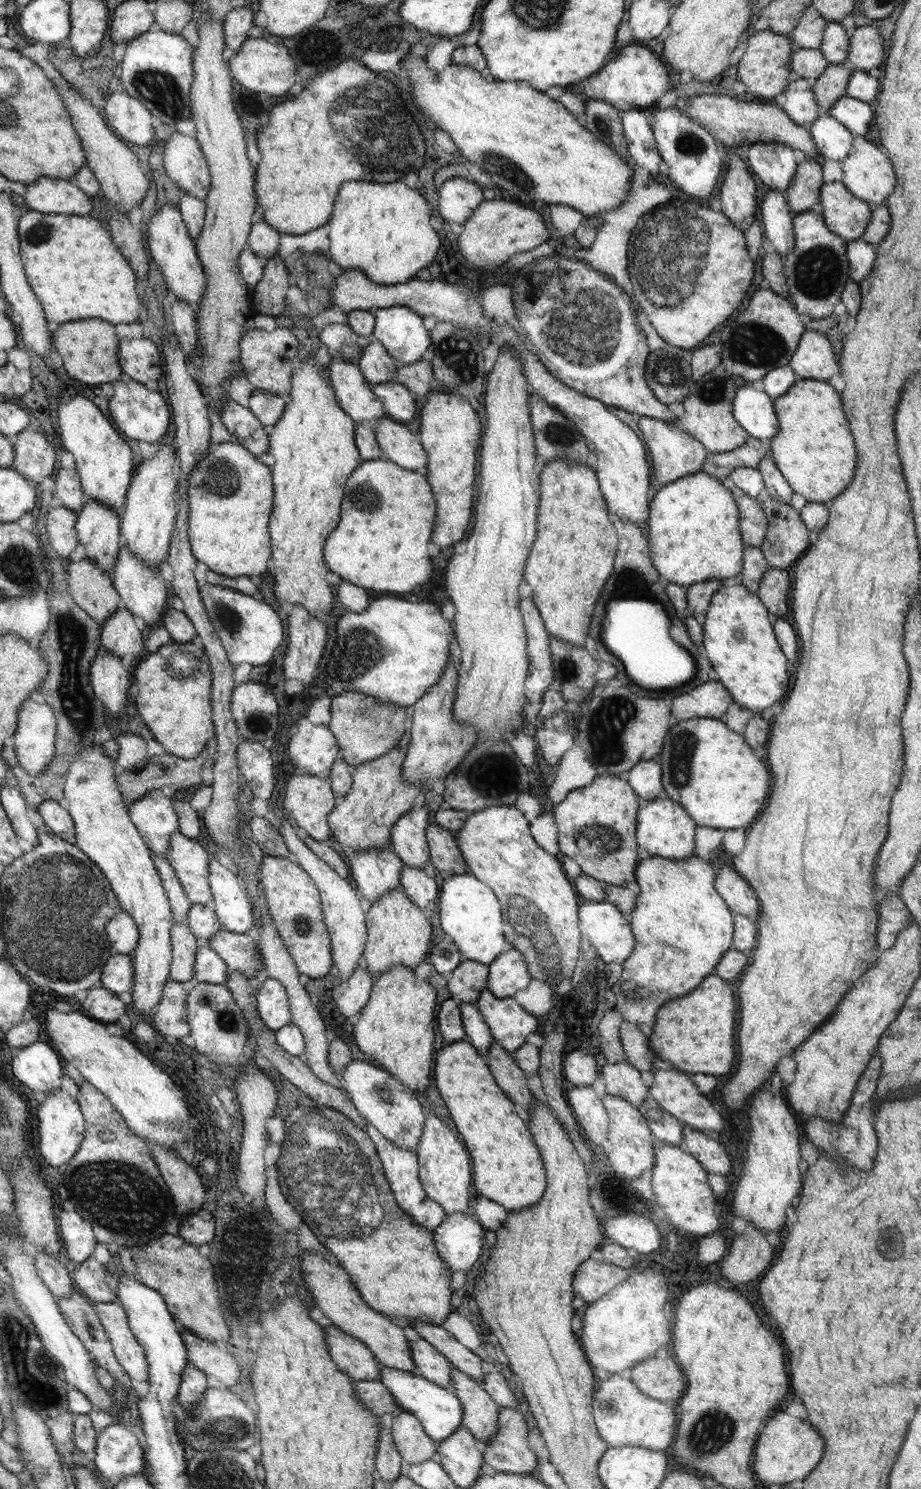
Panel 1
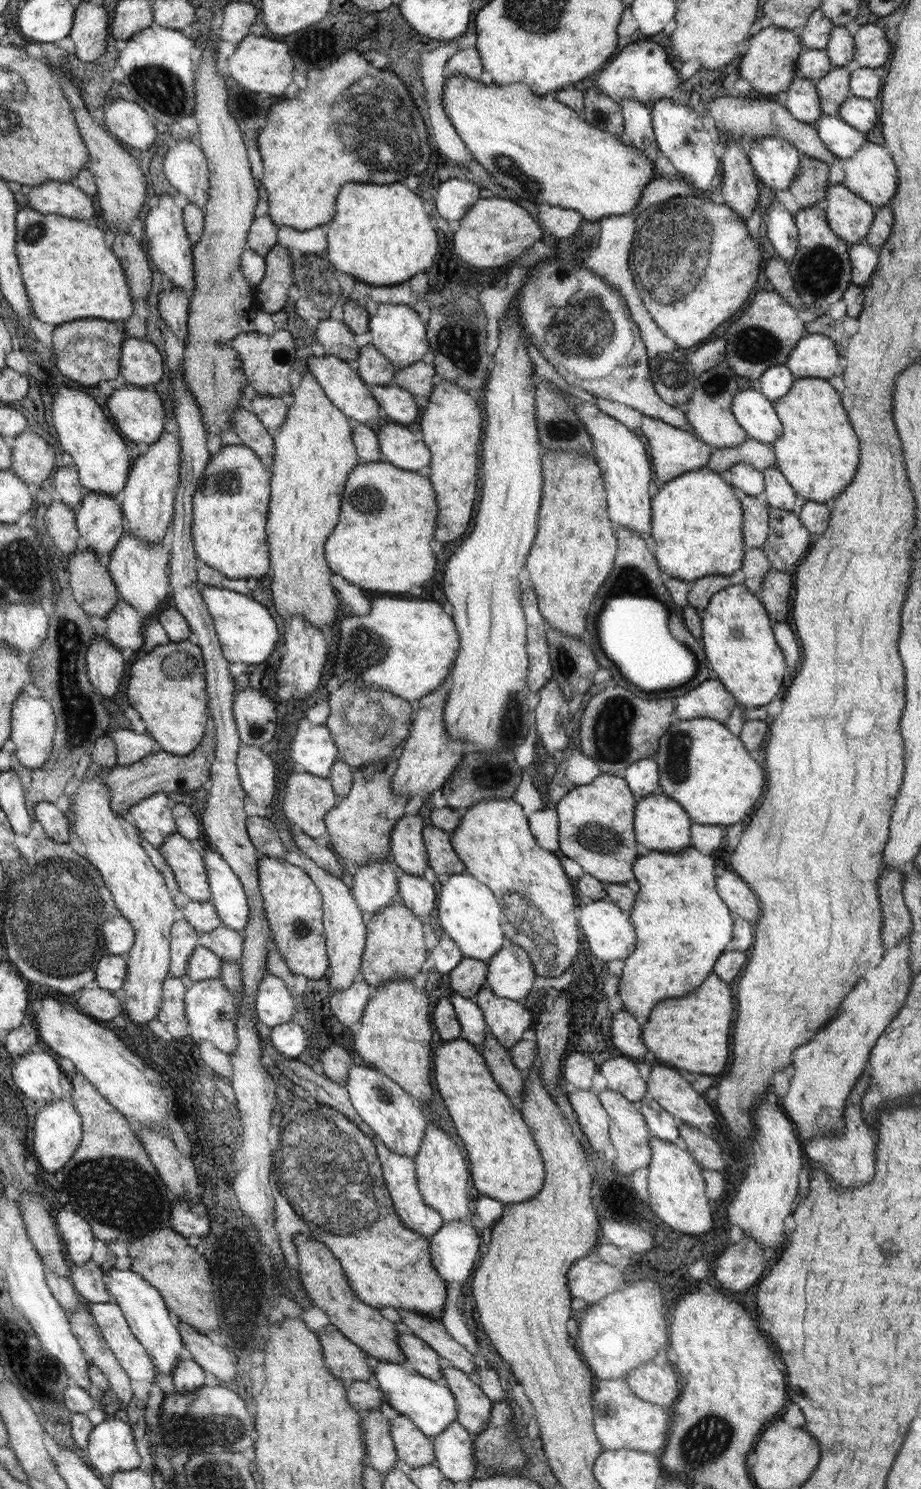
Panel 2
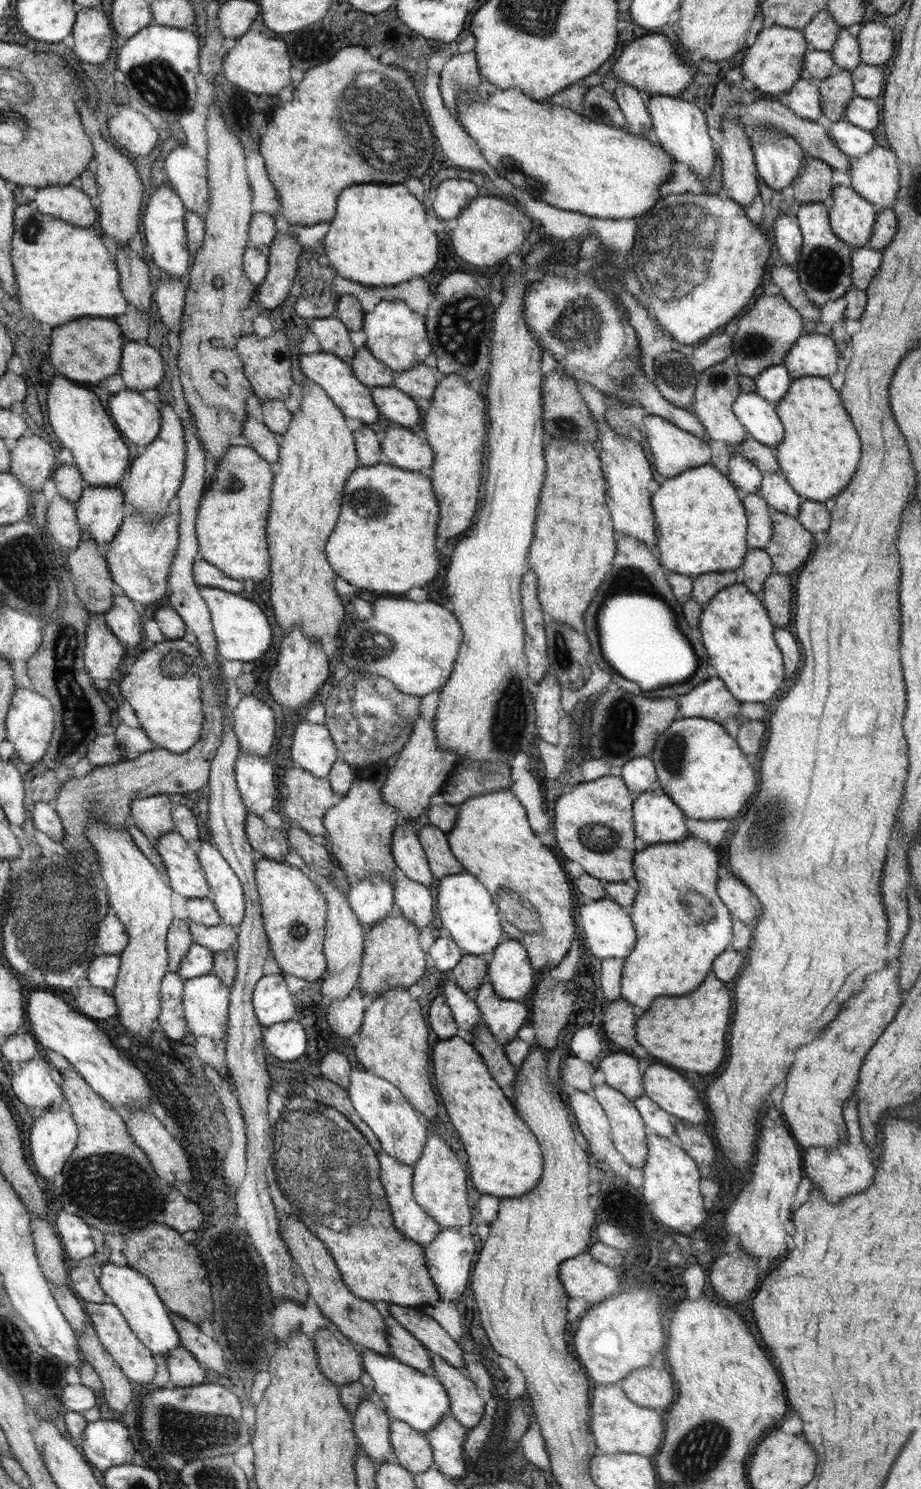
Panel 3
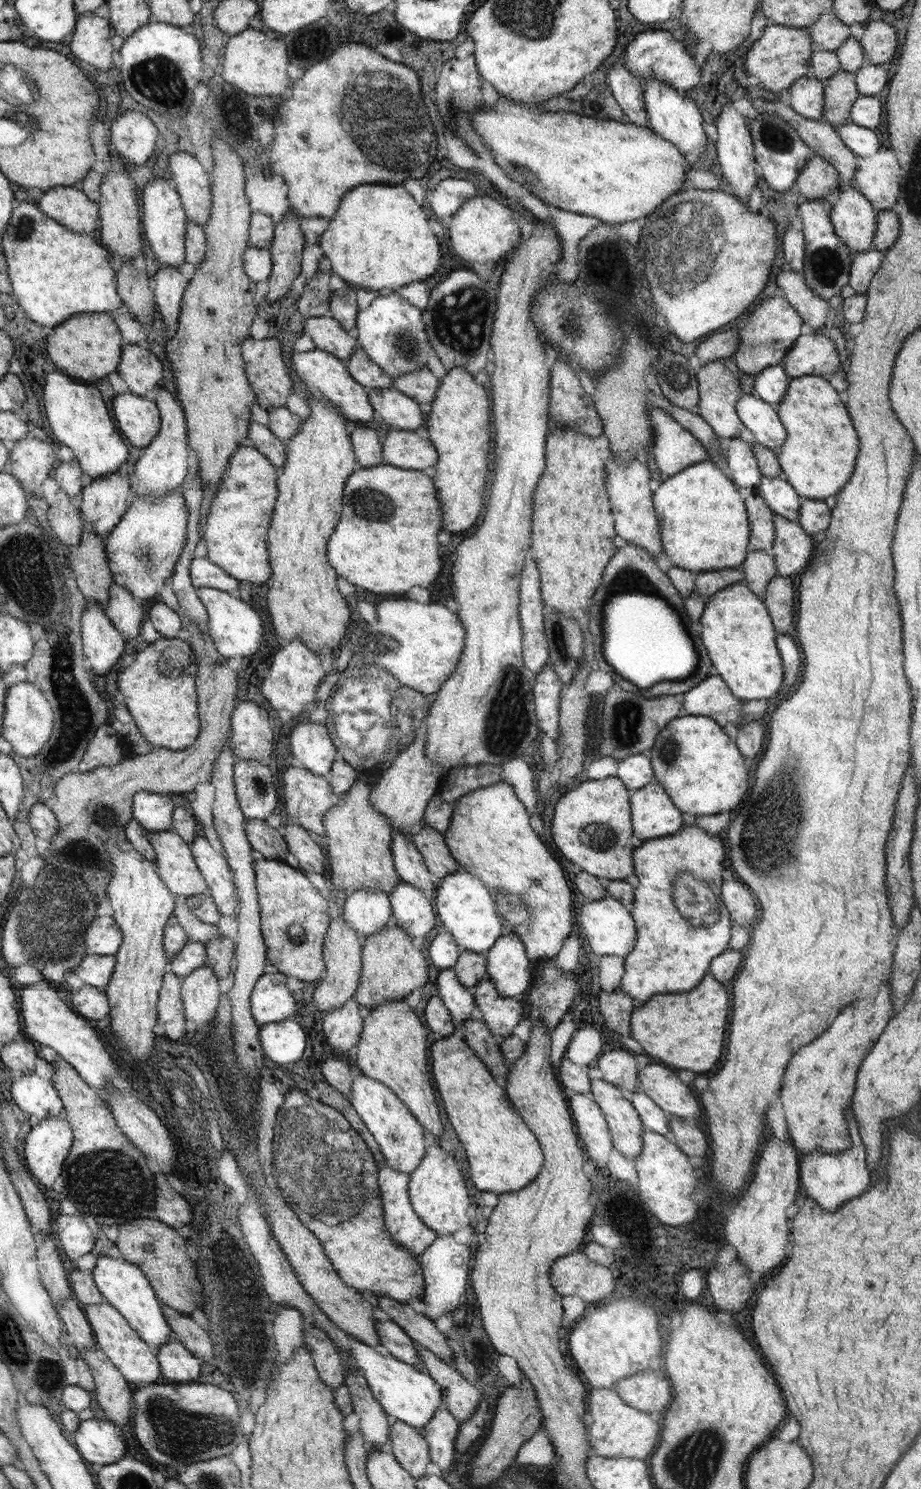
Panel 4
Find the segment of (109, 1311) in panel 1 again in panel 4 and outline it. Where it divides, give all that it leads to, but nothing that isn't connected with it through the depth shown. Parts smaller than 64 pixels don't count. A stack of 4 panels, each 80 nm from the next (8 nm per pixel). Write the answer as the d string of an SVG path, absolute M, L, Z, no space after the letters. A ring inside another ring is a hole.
M86 1304L83 1311L90 1323L95 1342L109 1356L110 1362L122 1373L122 1376L134 1386L156 1383L160 1378L159 1359L156 1347L144 1342L138 1332L111 1304Z

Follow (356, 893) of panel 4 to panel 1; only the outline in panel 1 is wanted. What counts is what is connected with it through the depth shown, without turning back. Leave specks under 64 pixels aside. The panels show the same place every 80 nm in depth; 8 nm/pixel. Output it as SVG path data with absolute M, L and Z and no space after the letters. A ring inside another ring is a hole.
M391 844L356 852L348 865L360 894L371 903L401 886L403 859Z

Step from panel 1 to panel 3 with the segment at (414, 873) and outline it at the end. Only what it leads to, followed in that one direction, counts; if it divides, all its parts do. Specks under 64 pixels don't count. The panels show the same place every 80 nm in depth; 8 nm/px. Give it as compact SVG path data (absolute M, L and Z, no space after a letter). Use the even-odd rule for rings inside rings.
M402 878L394 882L395 906L404 918L411 919L419 930L428 926L434 918L434 896L420 882Z

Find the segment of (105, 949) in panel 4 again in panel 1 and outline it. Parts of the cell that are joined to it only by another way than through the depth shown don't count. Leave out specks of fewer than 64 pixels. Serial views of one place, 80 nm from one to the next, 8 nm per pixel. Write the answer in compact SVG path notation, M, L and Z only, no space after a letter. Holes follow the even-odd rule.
M119 912L106 926L106 936L111 947L120 954L133 957L135 946L139 943L139 925L127 912Z

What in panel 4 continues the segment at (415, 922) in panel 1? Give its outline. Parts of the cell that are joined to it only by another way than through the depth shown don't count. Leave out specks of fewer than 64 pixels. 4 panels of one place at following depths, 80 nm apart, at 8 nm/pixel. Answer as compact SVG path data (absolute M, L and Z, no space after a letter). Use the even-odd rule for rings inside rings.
M394 920L382 931L364 938L363 980L354 997L365 1013L379 1004L408 996L410 992L414 992L416 988L422 988L430 980L424 952L422 949L416 950L412 946L412 941L407 932L400 929L398 922Z

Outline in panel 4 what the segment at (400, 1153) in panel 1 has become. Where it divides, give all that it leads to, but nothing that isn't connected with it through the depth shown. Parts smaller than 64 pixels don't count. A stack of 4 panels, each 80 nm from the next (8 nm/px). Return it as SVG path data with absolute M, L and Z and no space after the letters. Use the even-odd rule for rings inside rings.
M384 1160L378 1171L378 1186L383 1192L383 1219L391 1239L415 1256L422 1255L429 1246L434 1244L438 1236L420 1220L414 1206L411 1205L409 1174L392 1170L392 1167L388 1166Z

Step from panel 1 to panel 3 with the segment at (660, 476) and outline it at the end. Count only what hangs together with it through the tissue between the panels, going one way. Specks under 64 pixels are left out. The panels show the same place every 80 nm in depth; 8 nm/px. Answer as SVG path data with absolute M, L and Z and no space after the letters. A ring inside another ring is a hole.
M654 413L644 415L642 422L644 422L644 434L646 434L648 444L650 444L650 452L654 456L654 466L660 473L660 480L672 478L685 470L711 462L712 450L708 442L685 432L679 426Z

